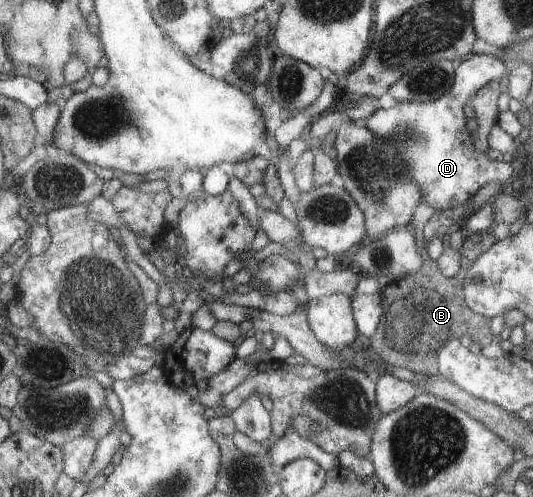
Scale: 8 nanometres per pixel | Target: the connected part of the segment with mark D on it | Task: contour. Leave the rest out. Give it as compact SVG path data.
M470 53L460 64L454 69L454 84L450 86L450 90L444 94L444 98L440 96L440 100L434 100L430 104L396 104L392 108L376 109L370 116L365 118L366 130L372 130L376 136L380 138L388 138L392 142L400 142L400 150L402 150L402 158L410 160L408 162L408 178L414 180L414 184L420 190L421 202L436 208L436 210L447 210L464 204L470 199L474 193L482 188L484 184L497 180L501 185L505 185L505 180L510 178L513 170L510 163L503 161L490 160L485 153L474 150L470 140L470 134L465 127L467 120L467 104L472 95L494 78L501 78L508 72L508 68L504 66L502 60L498 60L493 54L479 55Z

